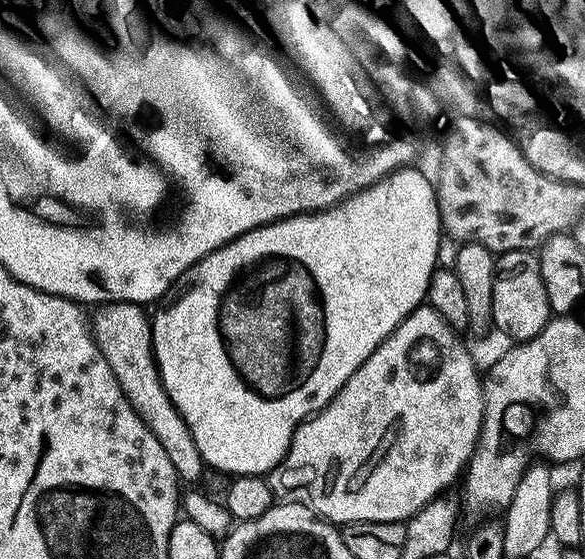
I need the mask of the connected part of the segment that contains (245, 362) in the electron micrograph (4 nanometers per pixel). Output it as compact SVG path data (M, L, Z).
M415 167L396 169L388 177L383 177L376 185L346 197L331 209L319 213L301 213L297 217L287 217L272 225L262 225L205 255L189 271L171 286L166 294L168 305L159 309L151 317L151 334L155 348L155 361L159 364L159 374L165 391L174 406L185 419L204 466L220 469L230 475L266 475L278 465L280 459L291 446L291 437L296 427L308 417L324 409L335 397L340 387L373 355L382 341L403 322L407 316L424 304L429 287L429 279L437 268L438 245L441 238L439 224L439 199L436 186L421 175Z

